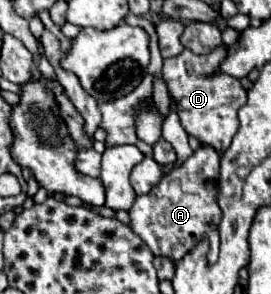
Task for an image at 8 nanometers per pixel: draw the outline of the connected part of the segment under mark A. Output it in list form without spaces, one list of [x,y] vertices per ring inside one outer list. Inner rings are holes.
[[[199,148],[193,152],[181,166],[175,166],[171,172],[163,174],[161,182],[153,186],[153,190],[147,196],[137,196],[133,202],[133,208],[129,210],[131,218],[131,230],[151,248],[155,256],[167,258],[173,264],[179,264],[187,252],[191,252],[201,240],[209,240],[209,252],[207,262],[215,264],[219,256],[219,232],[217,224],[221,222],[221,208],[217,204],[217,186],[219,186],[219,160],[221,156],[213,148]]]

